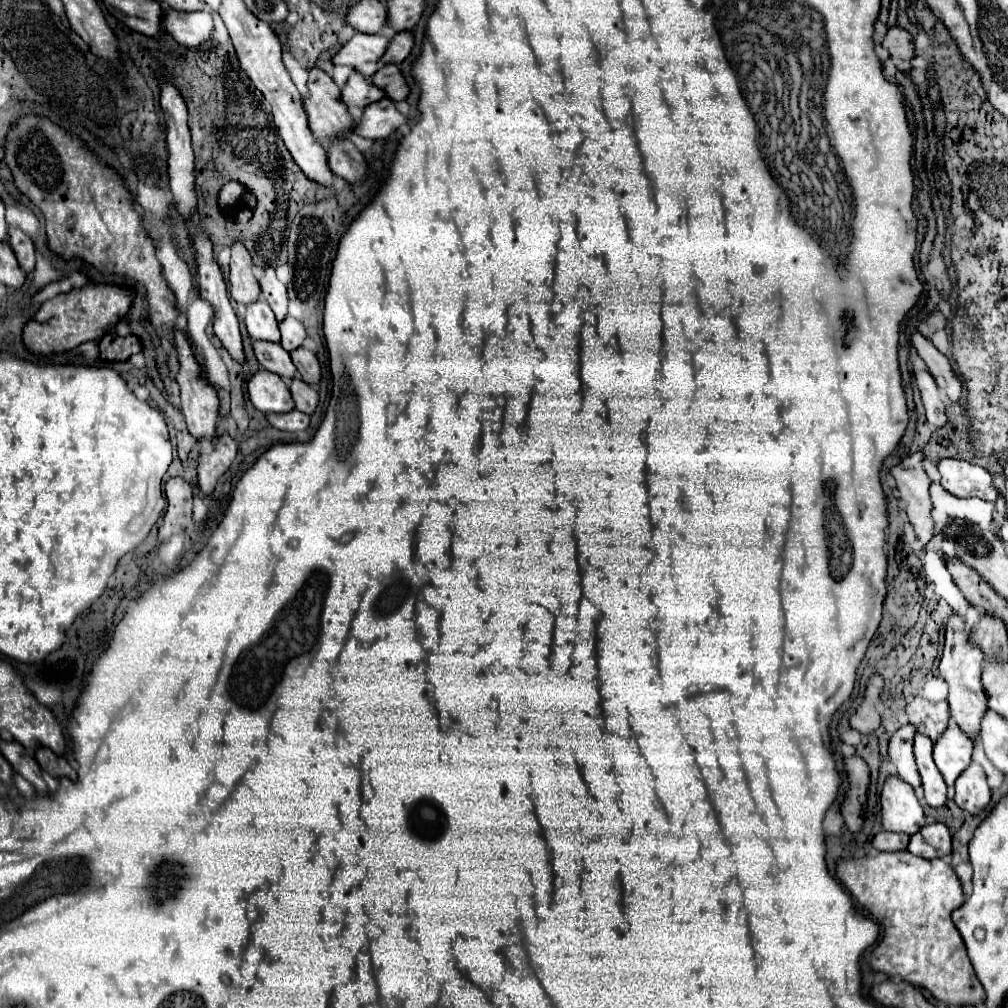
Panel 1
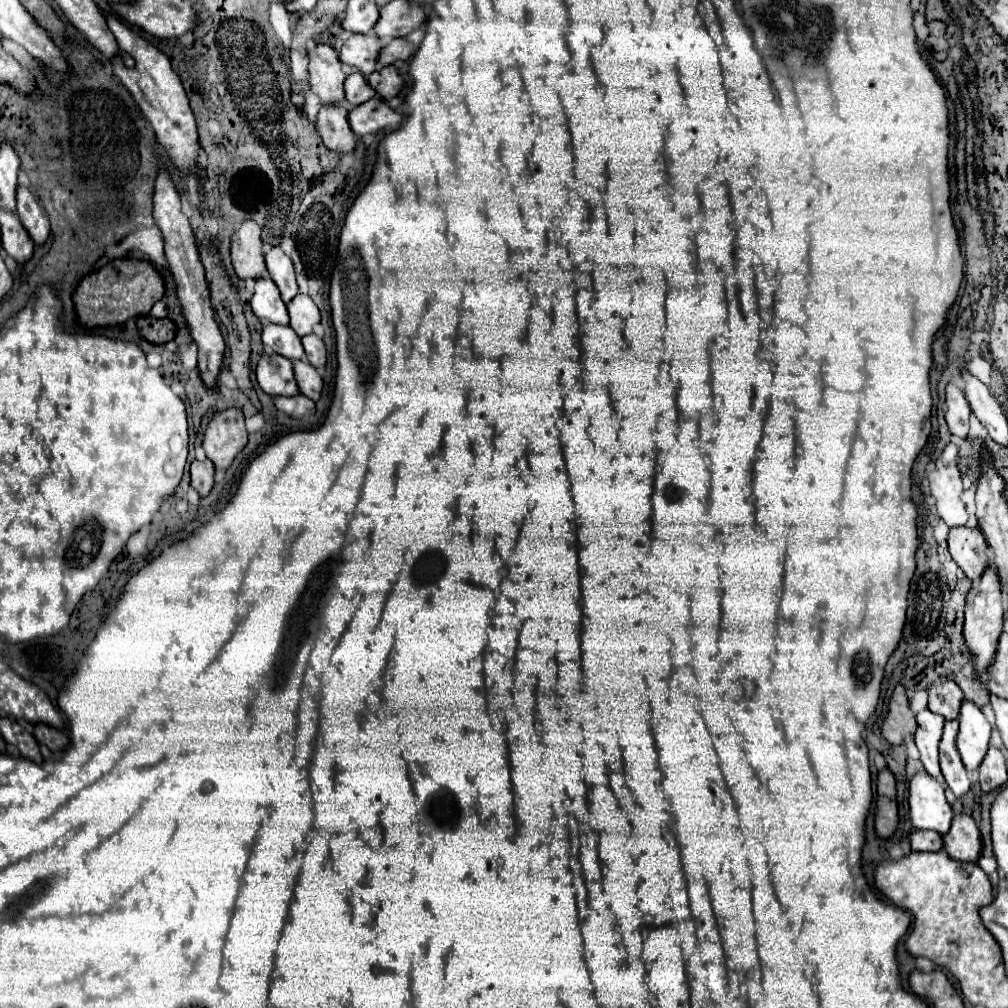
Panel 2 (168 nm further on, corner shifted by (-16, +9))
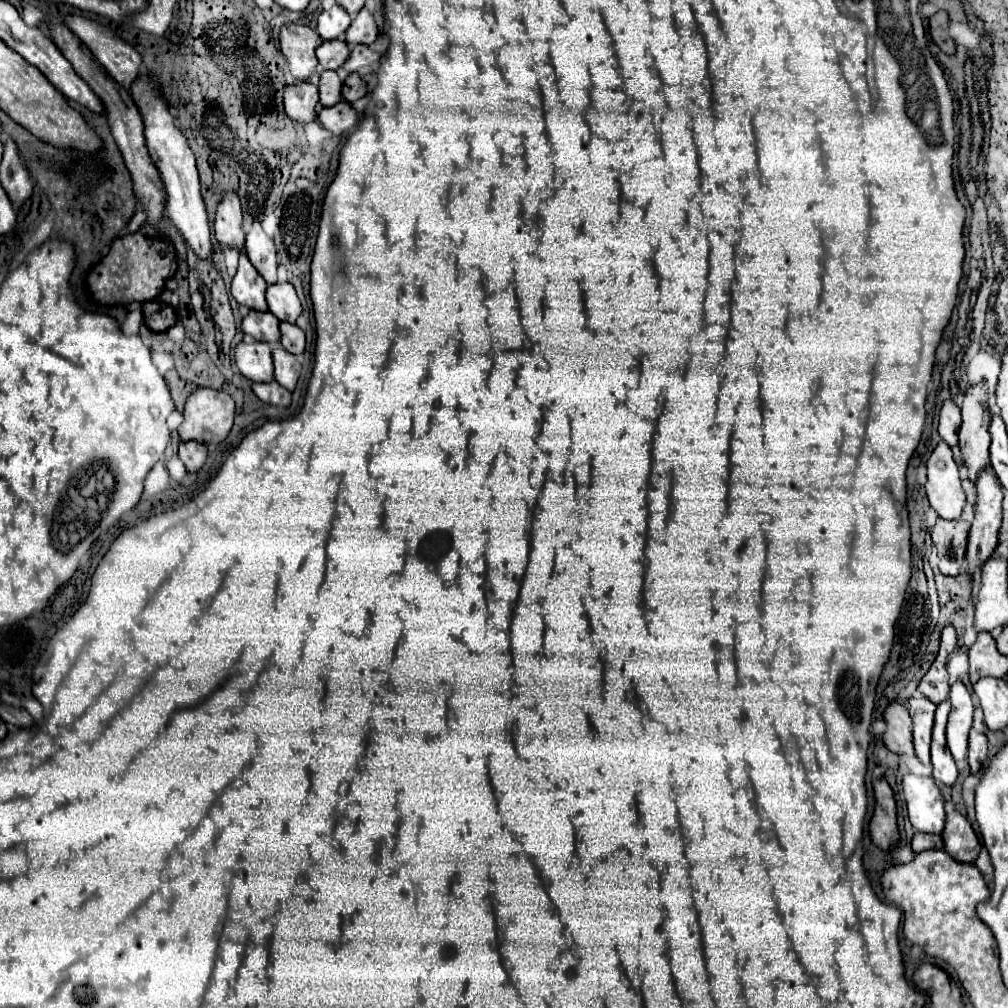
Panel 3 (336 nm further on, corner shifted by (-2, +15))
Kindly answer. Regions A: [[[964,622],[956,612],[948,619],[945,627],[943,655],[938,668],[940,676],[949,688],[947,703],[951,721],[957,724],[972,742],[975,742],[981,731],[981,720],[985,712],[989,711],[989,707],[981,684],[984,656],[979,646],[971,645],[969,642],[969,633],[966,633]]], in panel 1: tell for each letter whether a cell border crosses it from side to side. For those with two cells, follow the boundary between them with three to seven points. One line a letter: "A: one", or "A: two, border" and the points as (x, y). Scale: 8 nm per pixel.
A: one

